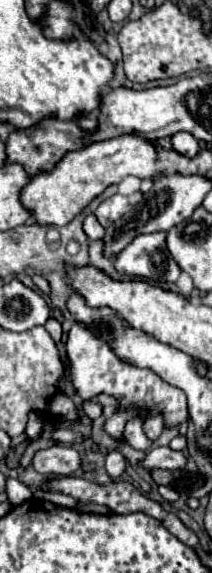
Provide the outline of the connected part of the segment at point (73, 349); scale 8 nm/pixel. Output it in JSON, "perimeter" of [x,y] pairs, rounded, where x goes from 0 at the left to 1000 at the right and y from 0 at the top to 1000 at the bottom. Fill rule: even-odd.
{"perimeter":[[[349,564],[340,578],[321,581],[321,595],[311,595],[311,658],[330,661],[349,682],[377,693],[434,696],[462,686],[509,686],[566,696],[575,707],[613,707],[632,700],[632,707],[660,710],[698,710],[698,721],[679,721],[670,728],[708,728],[736,717],[774,721],[783,731],[783,745],[830,742],[844,747],[844,757],[873,759],[887,749],[887,707],[877,707],[877,689],[840,675],[811,675],[792,668],[774,668],[736,651],[717,651],[708,644],[651,644],[623,637],[575,634],[509,602],[491,602],[481,595],[462,595],[443,588],[443,581],[425,581],[415,574],[396,574],[387,567]]]}

